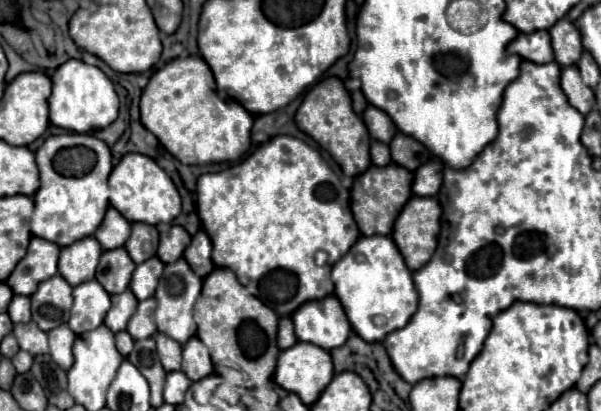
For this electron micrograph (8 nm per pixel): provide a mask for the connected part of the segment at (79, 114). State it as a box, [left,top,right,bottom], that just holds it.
[49,60,119,134]

